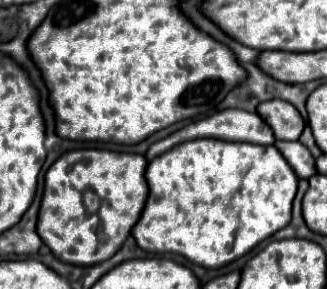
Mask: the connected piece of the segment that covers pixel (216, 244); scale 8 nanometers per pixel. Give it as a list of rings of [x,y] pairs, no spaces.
[[[215,138],[177,144],[149,162],[145,178],[149,196],[139,222],[131,232],[137,246],[145,252],[175,252],[203,268],[221,268],[285,228],[291,222],[291,204],[297,192],[297,176],[275,146],[223,142]]]

